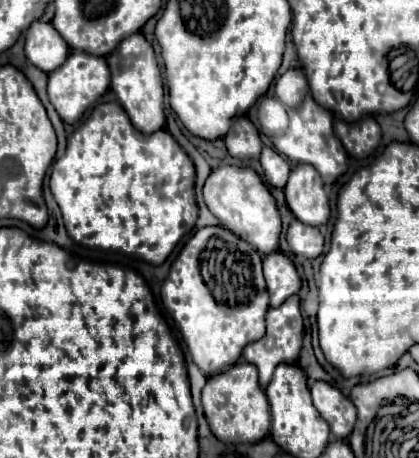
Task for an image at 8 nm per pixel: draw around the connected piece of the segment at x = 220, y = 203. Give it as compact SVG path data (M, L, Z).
M220 166L212 170L204 184L204 202L224 228L252 244L262 256L278 250L278 236L282 231L280 212L272 194L252 168Z

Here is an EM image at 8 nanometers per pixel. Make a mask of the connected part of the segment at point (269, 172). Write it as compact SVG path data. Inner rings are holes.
M264 146L262 156L260 156L260 164L264 168L264 178L270 186L276 188L284 188L288 174L290 174L290 164L284 160L284 156L280 156L276 150Z

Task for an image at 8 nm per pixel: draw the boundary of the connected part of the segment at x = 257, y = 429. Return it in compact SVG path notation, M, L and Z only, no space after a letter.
M238 362L226 372L210 376L202 390L202 406L212 434L222 442L260 442L270 430L270 404L258 384L258 370L254 364Z

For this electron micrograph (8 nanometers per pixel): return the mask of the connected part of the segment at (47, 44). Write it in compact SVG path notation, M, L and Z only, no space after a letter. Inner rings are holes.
M34 22L26 32L26 56L42 72L54 72L68 58L68 44L52 24Z

